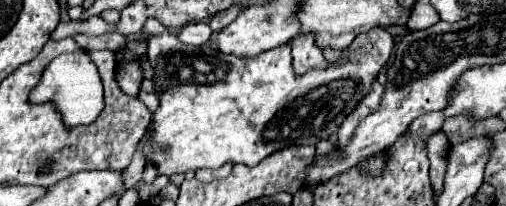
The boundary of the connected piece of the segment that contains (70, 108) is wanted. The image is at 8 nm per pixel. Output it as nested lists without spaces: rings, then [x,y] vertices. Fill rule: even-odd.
[[[84,51],[62,53],[44,69],[40,83],[32,89],[28,101],[30,103],[52,103],[54,109],[62,115],[64,127],[72,129],[76,125],[90,125],[92,121],[96,121],[96,117],[104,109],[102,79],[98,75],[94,61]]]

